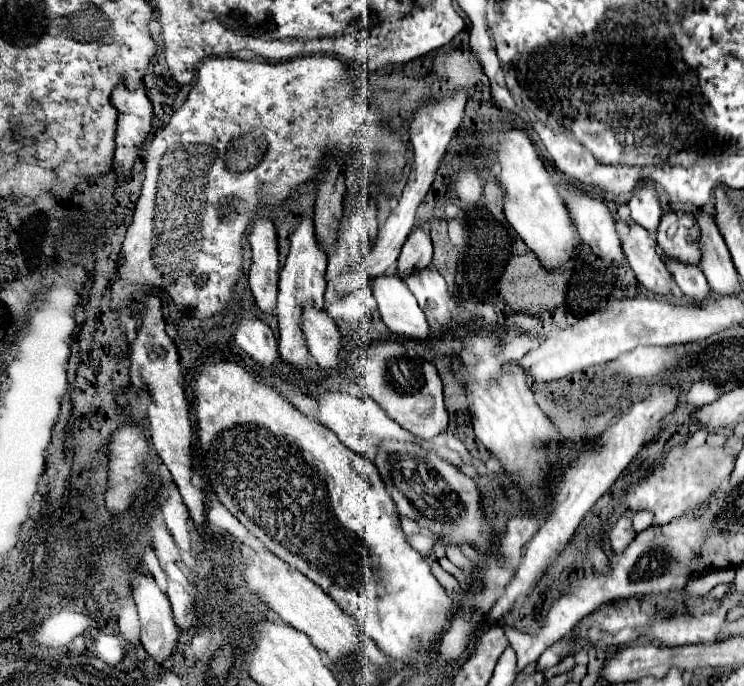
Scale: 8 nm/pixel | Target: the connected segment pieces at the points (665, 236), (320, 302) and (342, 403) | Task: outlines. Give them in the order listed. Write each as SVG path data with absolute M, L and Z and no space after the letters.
M664 212L658 226L658 246L668 258L686 262L686 264L700 264L700 250L698 250L698 224L690 212Z
M304 216L294 230L294 236L290 236L290 252L288 260L280 272L280 282L278 282L278 306L276 306L276 316L280 324L280 354L284 362L294 364L296 368L306 368L308 366L308 348L304 344L302 332L300 332L300 312L306 300L314 300L318 308L324 306L324 292L326 292L326 252L318 246L318 236L314 228L314 218Z
M320 392L316 396L316 412L318 420L328 426L350 450L364 454L366 446L378 446L382 440L400 436L400 440L414 440L400 424L396 424L372 398L350 396L342 392Z

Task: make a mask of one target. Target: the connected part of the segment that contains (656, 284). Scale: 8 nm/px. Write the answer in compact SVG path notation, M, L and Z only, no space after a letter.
M618 220L616 230L622 242L624 256L634 270L636 278L656 294L668 294L672 290L670 272L666 272L660 254L656 252L656 240L650 238L648 230L634 220Z

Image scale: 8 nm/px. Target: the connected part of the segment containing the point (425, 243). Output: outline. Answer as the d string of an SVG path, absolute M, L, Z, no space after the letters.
M416 226L410 236L406 238L404 246L402 246L402 252L400 252L400 258L398 258L398 270L400 270L400 276L404 276L406 272L414 270L414 268L424 268L428 266L432 260L432 240L430 240L430 234Z

